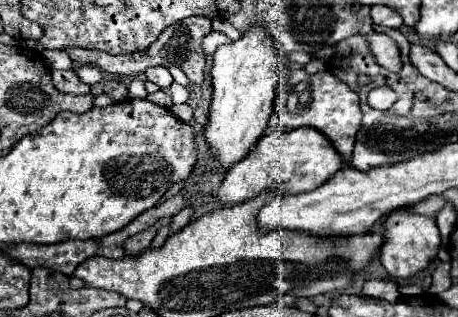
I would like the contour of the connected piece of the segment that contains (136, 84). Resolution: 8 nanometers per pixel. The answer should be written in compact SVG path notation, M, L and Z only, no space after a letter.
M134 79L132 83L130 83L130 87L128 87L128 97L130 99L146 99L146 95L148 95L148 91L144 89L144 81L142 79Z

